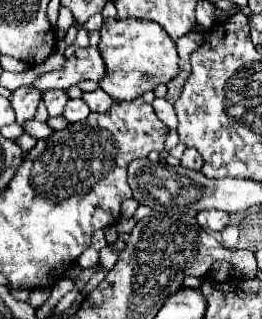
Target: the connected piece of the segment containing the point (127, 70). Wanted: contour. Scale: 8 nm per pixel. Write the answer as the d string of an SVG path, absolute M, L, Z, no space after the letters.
M106 19L100 29L98 49L106 65L106 77L102 77L98 85L116 101L132 101L178 75L176 45L154 21Z

